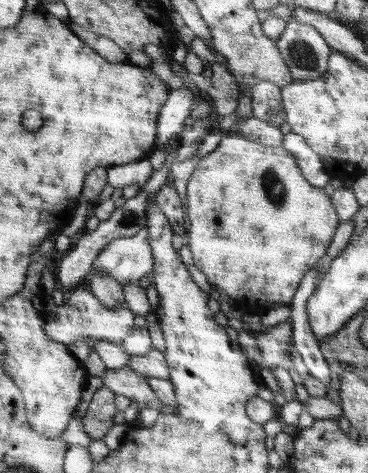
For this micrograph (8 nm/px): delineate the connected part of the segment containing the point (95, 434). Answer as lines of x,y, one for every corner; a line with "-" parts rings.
107,386
99,388
92,401
86,415
81,419
84,424
84,433
92,440
100,440
106,436
106,432
114,426
112,416
114,416
114,391

